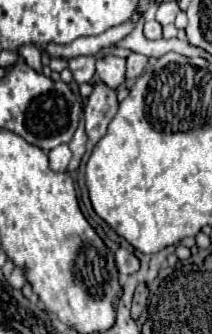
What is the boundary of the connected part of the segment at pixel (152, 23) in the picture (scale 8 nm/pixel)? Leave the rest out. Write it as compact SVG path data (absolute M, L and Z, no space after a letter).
M155 19L145 21L145 25L143 25L143 35L145 35L147 39L161 39L161 25L159 25Z

